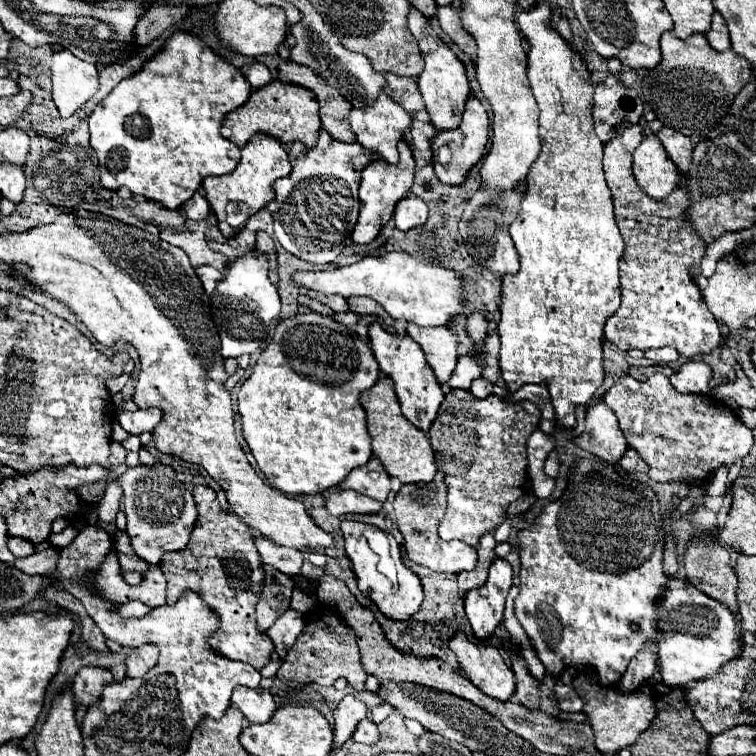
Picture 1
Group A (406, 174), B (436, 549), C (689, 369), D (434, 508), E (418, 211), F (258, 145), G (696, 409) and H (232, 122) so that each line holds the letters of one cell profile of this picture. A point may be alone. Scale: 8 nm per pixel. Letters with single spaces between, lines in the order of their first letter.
A
B D
C
E
F
G
H

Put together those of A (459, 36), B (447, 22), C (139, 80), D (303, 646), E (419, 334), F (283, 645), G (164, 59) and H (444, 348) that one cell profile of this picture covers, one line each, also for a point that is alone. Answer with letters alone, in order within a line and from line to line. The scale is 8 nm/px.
A B
C G
D
E H
F

